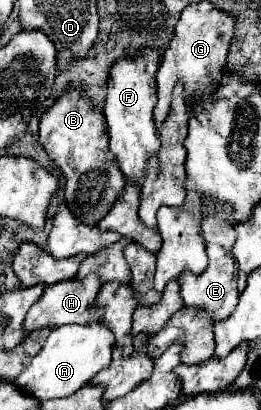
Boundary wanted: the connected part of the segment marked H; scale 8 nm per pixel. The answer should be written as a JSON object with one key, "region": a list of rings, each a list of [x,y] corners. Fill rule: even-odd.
{"region":[[[86,276],[84,280],[64,280],[60,284],[48,286],[42,294],[42,298],[30,308],[26,322],[24,322],[24,334],[28,336],[34,330],[40,328],[58,328],[64,324],[90,324],[96,322],[96,316],[102,316],[102,308],[100,310],[92,310],[96,294],[100,290],[100,280],[98,276]]]}

